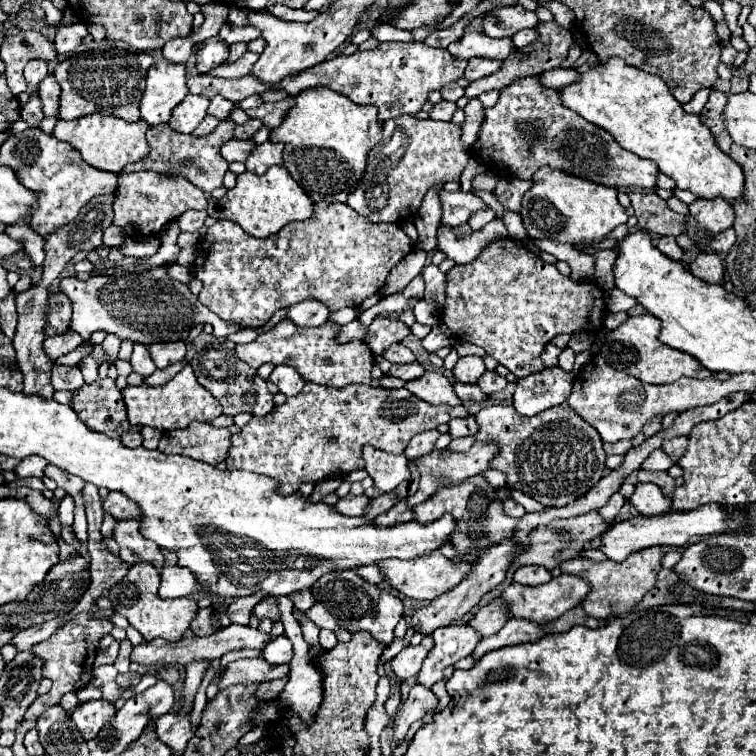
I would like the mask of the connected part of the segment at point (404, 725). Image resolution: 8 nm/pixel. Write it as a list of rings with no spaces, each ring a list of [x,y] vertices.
[[[416,684],[410,688],[408,700],[400,706],[396,720],[394,720],[394,740],[402,740],[410,728],[412,722],[420,720],[426,712],[434,710],[438,706],[438,698],[434,696],[434,692],[428,688],[422,688],[422,684]]]

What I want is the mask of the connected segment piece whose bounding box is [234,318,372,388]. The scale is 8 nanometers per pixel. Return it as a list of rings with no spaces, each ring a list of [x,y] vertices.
[[[288,318],[280,320],[274,328],[258,336],[250,344],[236,344],[234,352],[240,356],[240,360],[248,362],[252,368],[260,368],[266,362],[272,362],[274,366],[286,364],[298,370],[298,374],[306,382],[316,382],[322,386],[332,386],[332,388],[342,388],[346,384],[370,384],[370,370],[372,370],[372,352],[364,344],[364,340],[350,340],[340,344],[338,332],[340,324],[336,322],[326,322],[322,326],[312,326],[312,328],[296,328]]]

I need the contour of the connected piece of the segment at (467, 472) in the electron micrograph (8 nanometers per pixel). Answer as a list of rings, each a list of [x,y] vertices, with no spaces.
[[[474,444],[470,448],[470,452],[452,452],[452,450],[432,450],[420,458],[416,458],[416,468],[420,472],[420,488],[416,494],[408,496],[408,508],[414,508],[418,504],[422,504],[424,500],[428,500],[438,488],[444,488],[444,486],[454,486],[456,482],[462,482],[470,476],[476,476],[476,474],[482,474],[484,470],[488,470],[488,462],[494,458],[494,454],[498,452],[498,446],[496,444]]]

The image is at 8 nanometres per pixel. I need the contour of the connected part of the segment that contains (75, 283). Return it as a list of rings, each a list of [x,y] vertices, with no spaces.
[[[166,266],[152,268],[148,272],[126,272],[126,274],[94,274],[86,282],[76,278],[60,280],[60,292],[72,300],[72,320],[70,328],[76,330],[82,340],[88,340],[92,332],[104,330],[106,334],[116,334],[122,340],[132,340],[138,344],[156,344],[186,340],[188,332],[196,324],[210,322],[218,328],[222,322],[212,314],[200,300],[188,290],[186,284],[172,280],[166,274]]]

